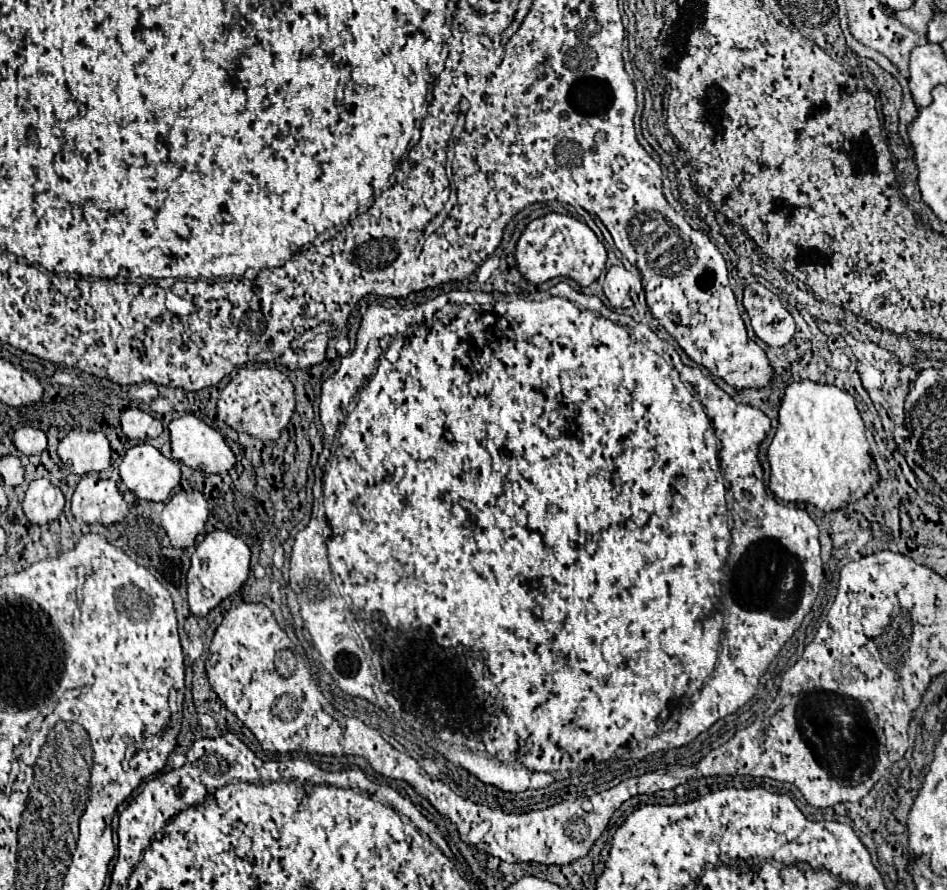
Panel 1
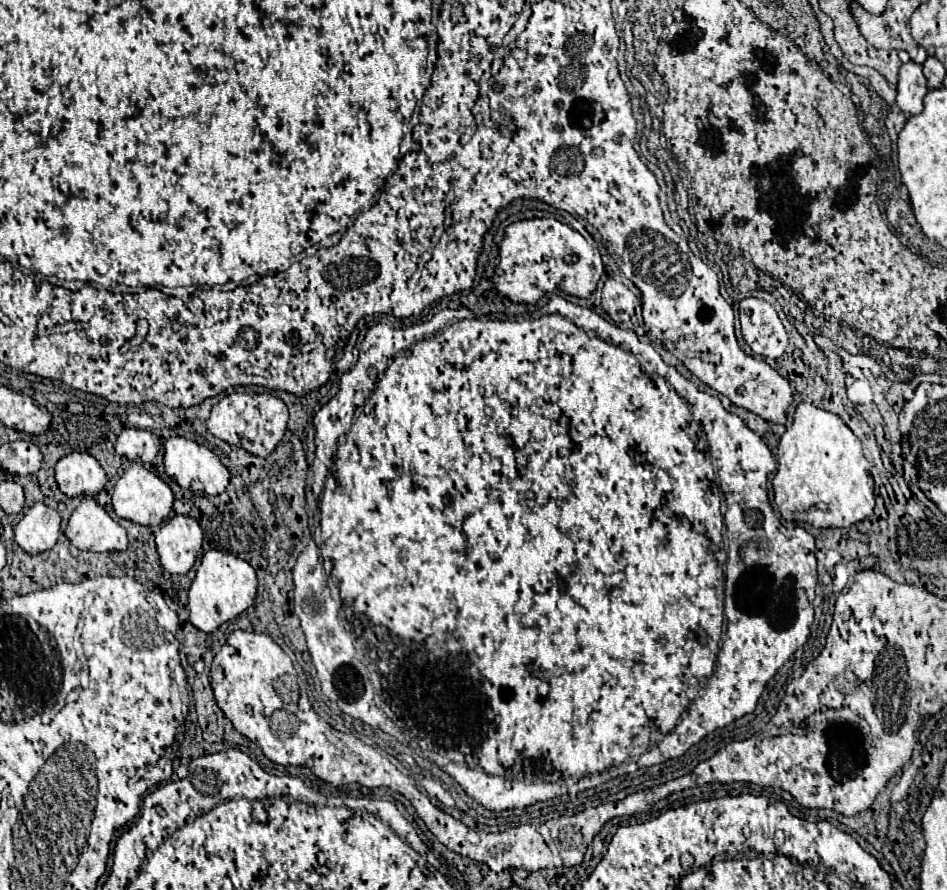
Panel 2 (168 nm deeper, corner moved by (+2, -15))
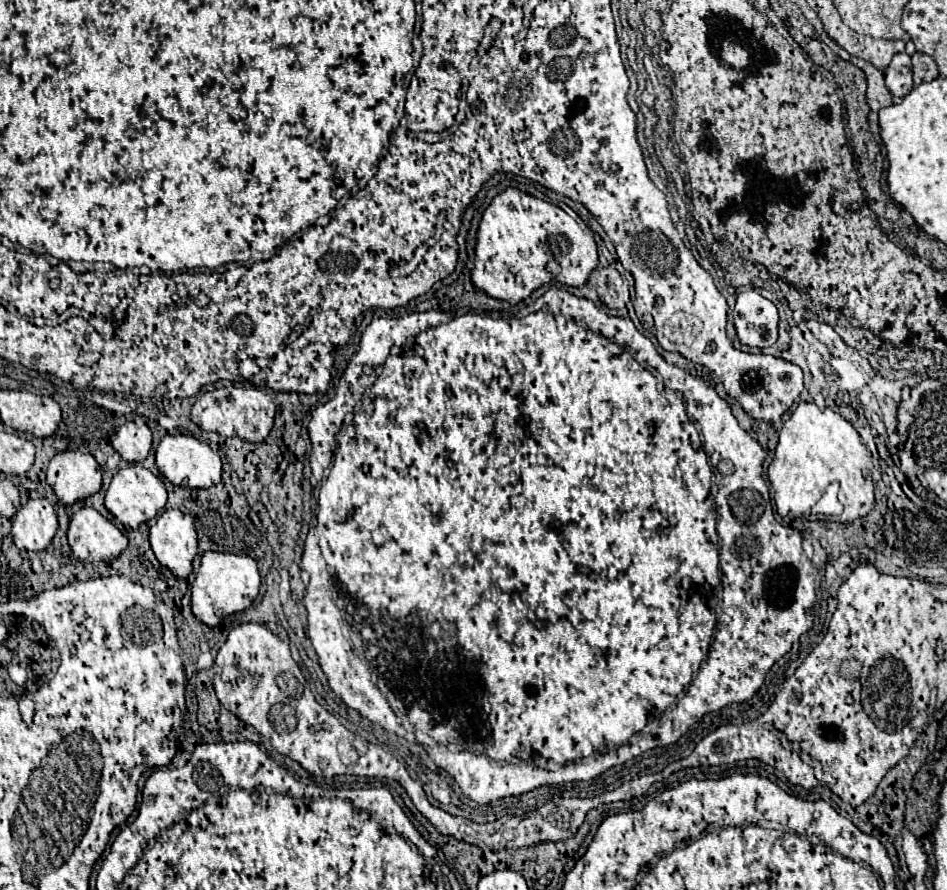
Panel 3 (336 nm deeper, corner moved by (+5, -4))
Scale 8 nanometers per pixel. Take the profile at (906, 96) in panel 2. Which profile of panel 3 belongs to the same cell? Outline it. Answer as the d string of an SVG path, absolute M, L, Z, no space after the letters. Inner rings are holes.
M896 54L884 74L884 82L892 98L900 100L912 90L912 62L908 54Z

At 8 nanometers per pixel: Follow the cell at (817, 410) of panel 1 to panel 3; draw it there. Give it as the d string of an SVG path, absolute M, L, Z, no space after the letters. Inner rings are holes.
M800 402L782 426L778 442L780 444L774 450L774 460L768 468L768 478L772 488L776 490L776 510L784 522L808 516L812 506L820 500L830 482L840 482L840 502L844 506L844 511L838 517L838 522L852 522L856 518L866 516L874 508L874 482L870 467L874 467L876 463L873 462L870 450L864 445L858 431L854 430L852 424L846 422L840 414L832 412L830 408L822 410L812 402Z

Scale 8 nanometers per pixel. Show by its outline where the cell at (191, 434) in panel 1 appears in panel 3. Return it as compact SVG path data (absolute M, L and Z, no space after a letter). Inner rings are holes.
M164 436L162 442L156 448L156 466L160 474L172 482L174 486L184 486L184 488L210 488L220 482L222 476L222 462L216 452L204 442L200 442L194 436Z

